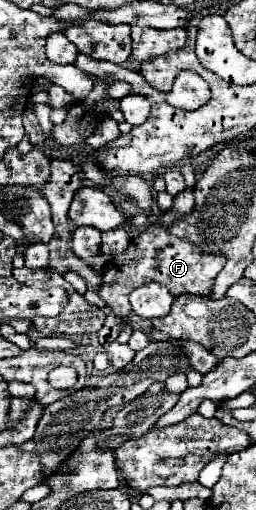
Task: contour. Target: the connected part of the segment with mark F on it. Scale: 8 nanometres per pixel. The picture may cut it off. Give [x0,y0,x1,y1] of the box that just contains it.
[98,222,226,344]

